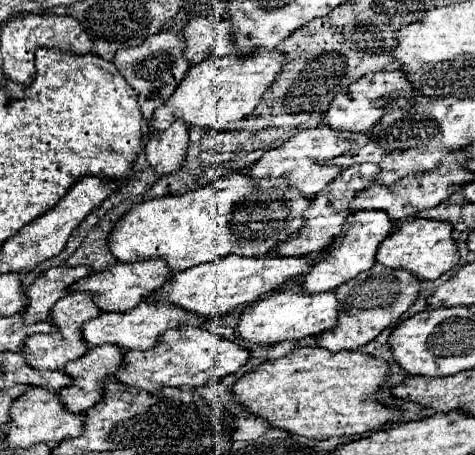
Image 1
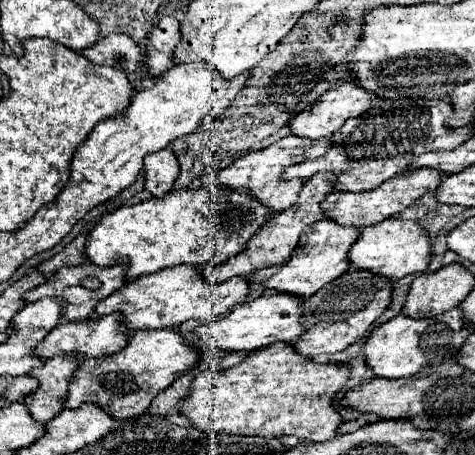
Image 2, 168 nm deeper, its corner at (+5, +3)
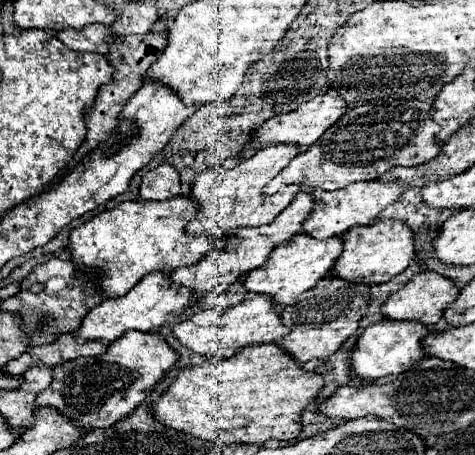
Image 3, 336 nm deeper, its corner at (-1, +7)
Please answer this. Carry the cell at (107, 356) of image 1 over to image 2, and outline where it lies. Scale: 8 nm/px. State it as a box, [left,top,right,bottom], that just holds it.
[24,355,78,423]

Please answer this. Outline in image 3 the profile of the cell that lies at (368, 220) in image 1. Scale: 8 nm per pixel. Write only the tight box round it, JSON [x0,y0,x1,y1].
[242,233,342,305]

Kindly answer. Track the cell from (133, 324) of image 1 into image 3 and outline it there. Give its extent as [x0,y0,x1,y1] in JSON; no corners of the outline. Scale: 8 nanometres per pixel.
[2,333,106,375]

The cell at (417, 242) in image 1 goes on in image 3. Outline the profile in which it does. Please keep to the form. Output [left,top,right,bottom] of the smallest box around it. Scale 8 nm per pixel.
[330,219,416,285]

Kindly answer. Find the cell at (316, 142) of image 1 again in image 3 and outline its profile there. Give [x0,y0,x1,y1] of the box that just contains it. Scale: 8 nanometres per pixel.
[186,145,300,239]

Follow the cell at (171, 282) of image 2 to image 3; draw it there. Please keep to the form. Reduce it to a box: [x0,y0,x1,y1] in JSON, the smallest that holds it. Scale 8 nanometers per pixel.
[76,271,196,343]

